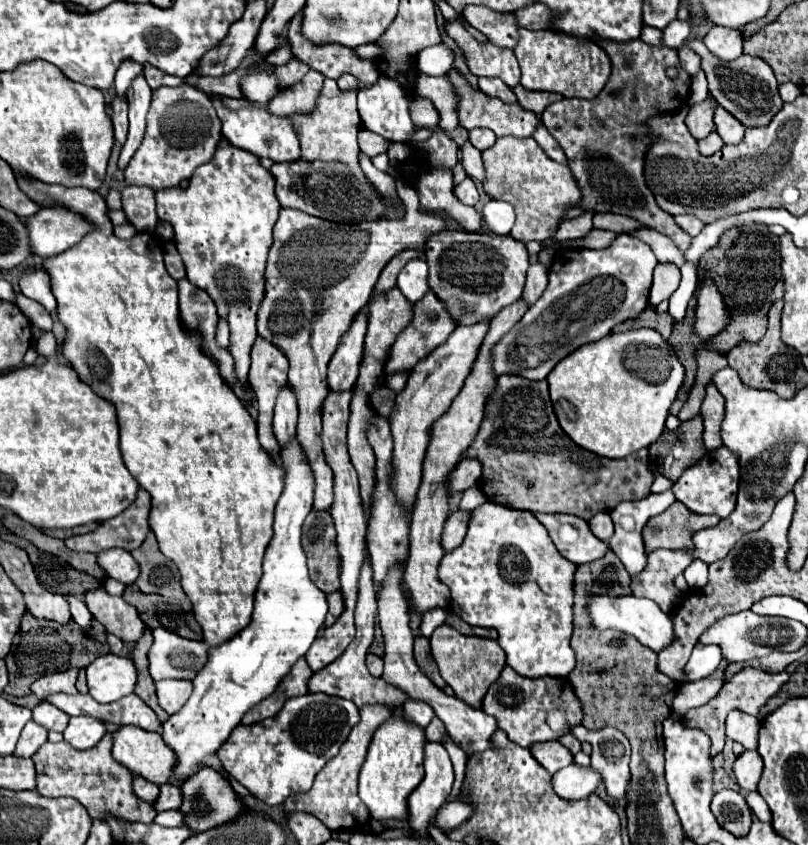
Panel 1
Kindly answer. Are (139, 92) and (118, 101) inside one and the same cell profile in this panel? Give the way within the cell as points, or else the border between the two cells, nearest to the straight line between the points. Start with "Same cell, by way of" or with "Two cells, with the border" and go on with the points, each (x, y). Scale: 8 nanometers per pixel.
Two cells, with the border (122, 144), (126, 142), (127, 134), (129, 131), (129, 103), (128, 98), (127, 96), (125, 96), (125, 94)

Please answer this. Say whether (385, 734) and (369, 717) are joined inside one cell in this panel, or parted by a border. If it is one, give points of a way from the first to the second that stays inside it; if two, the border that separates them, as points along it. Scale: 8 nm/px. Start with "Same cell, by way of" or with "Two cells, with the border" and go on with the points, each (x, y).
Two cells, with the border (370, 812), (366, 804), (359, 800), (359, 774), (362, 765), (365, 763), (368, 747), (372, 742), (376, 729), (397, 712)

